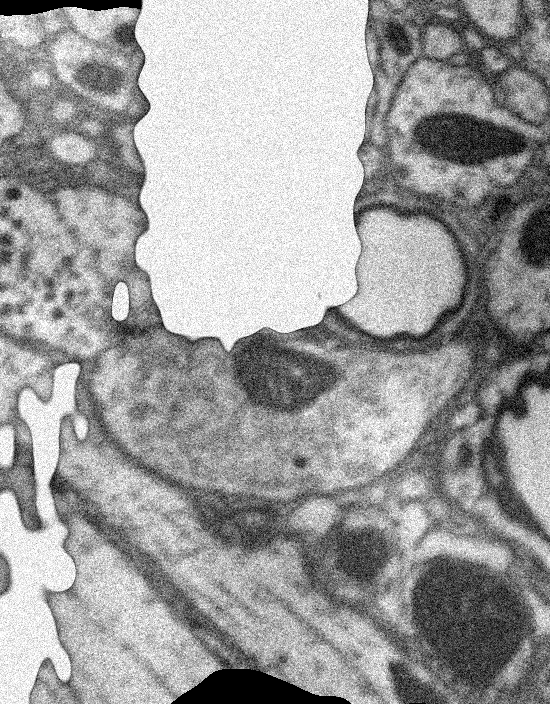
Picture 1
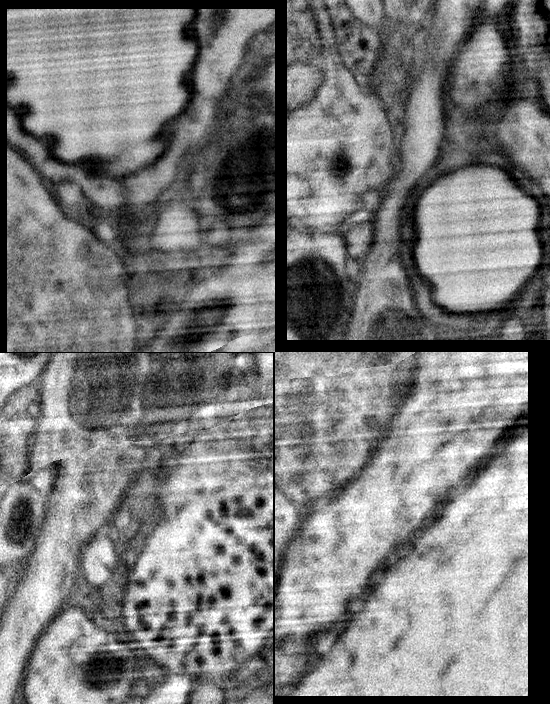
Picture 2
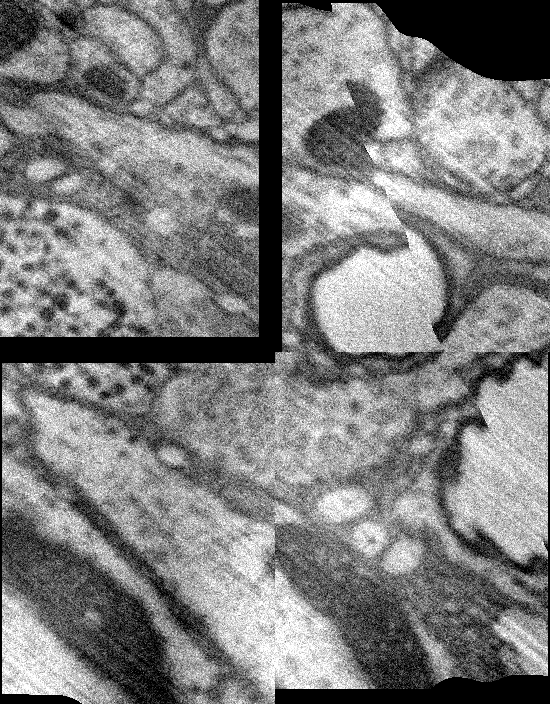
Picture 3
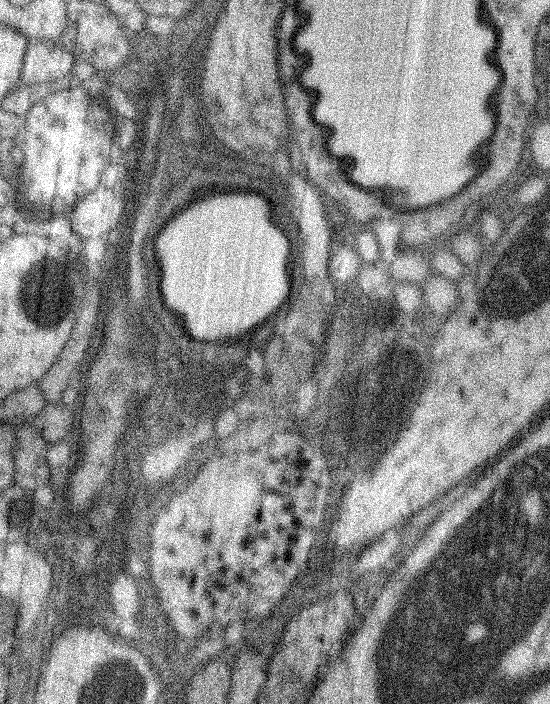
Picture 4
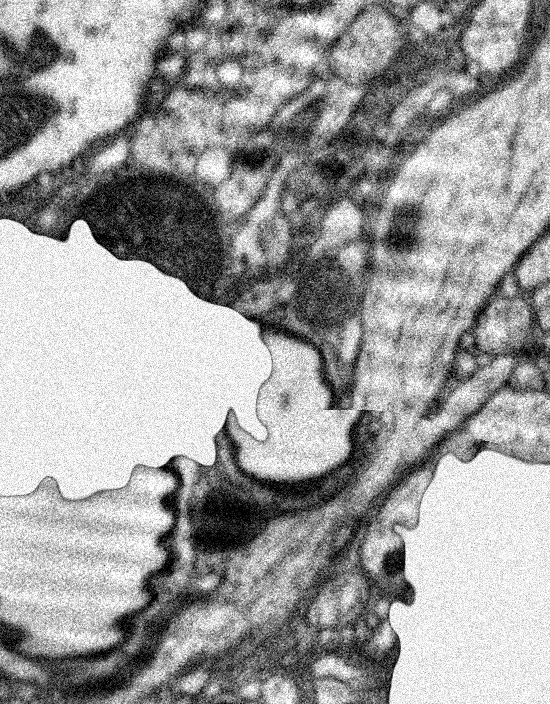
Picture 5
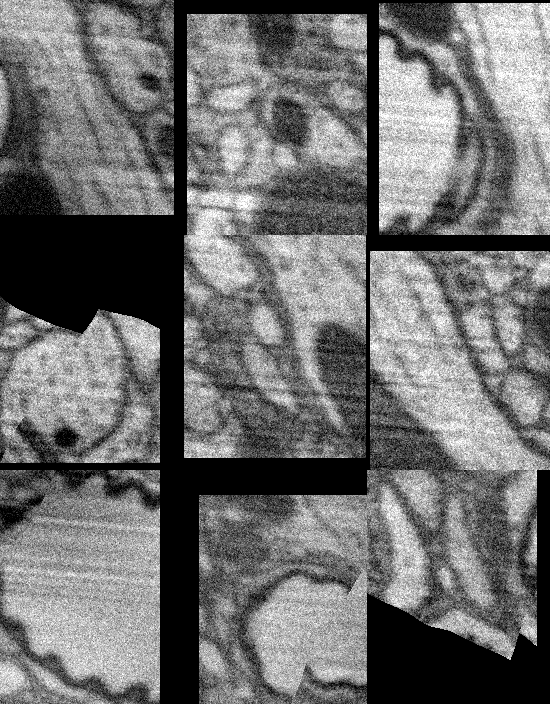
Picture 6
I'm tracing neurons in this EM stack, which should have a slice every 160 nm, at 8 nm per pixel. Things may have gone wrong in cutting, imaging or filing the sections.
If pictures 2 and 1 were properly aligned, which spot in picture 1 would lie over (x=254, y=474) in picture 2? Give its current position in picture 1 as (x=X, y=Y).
(x=150, y=317)

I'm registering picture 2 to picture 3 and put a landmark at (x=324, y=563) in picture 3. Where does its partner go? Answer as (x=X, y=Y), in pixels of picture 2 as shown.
(x=203, y=311)

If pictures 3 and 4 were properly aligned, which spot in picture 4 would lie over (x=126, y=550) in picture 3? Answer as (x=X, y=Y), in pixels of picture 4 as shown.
(x=455, y=501)

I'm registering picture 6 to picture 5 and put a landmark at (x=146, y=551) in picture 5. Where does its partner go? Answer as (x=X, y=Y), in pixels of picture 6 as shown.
(x=425, y=75)

